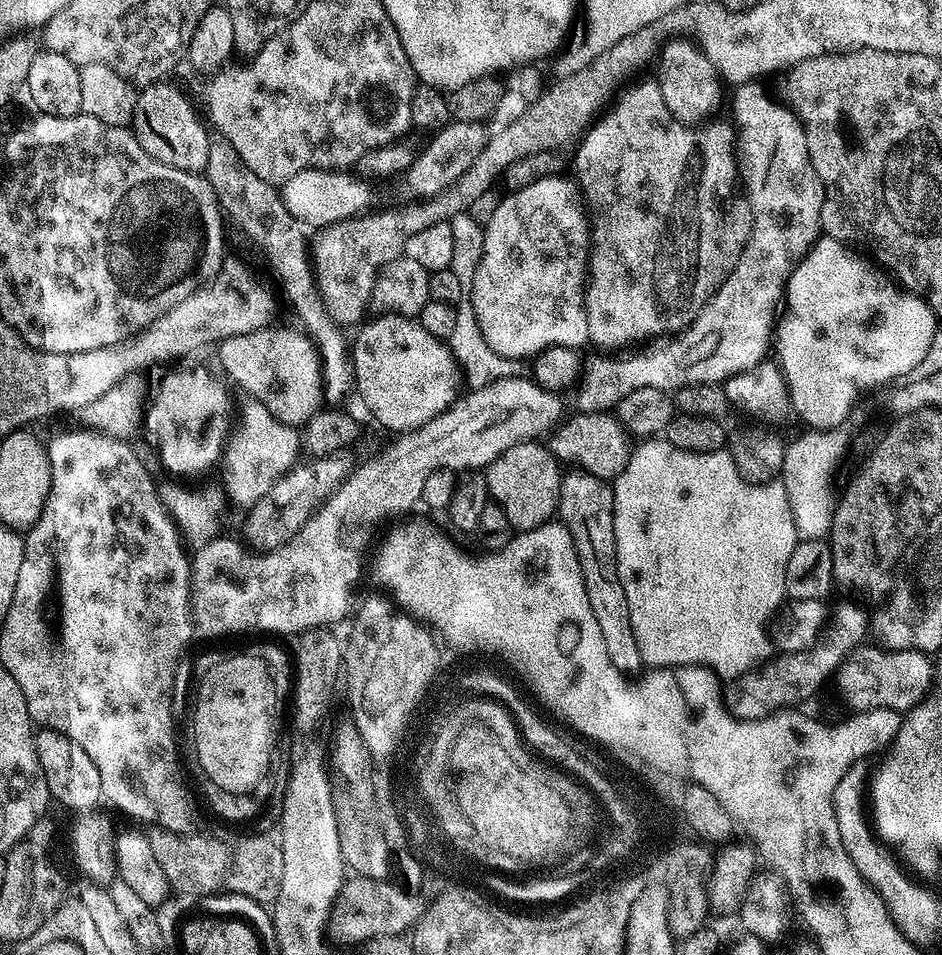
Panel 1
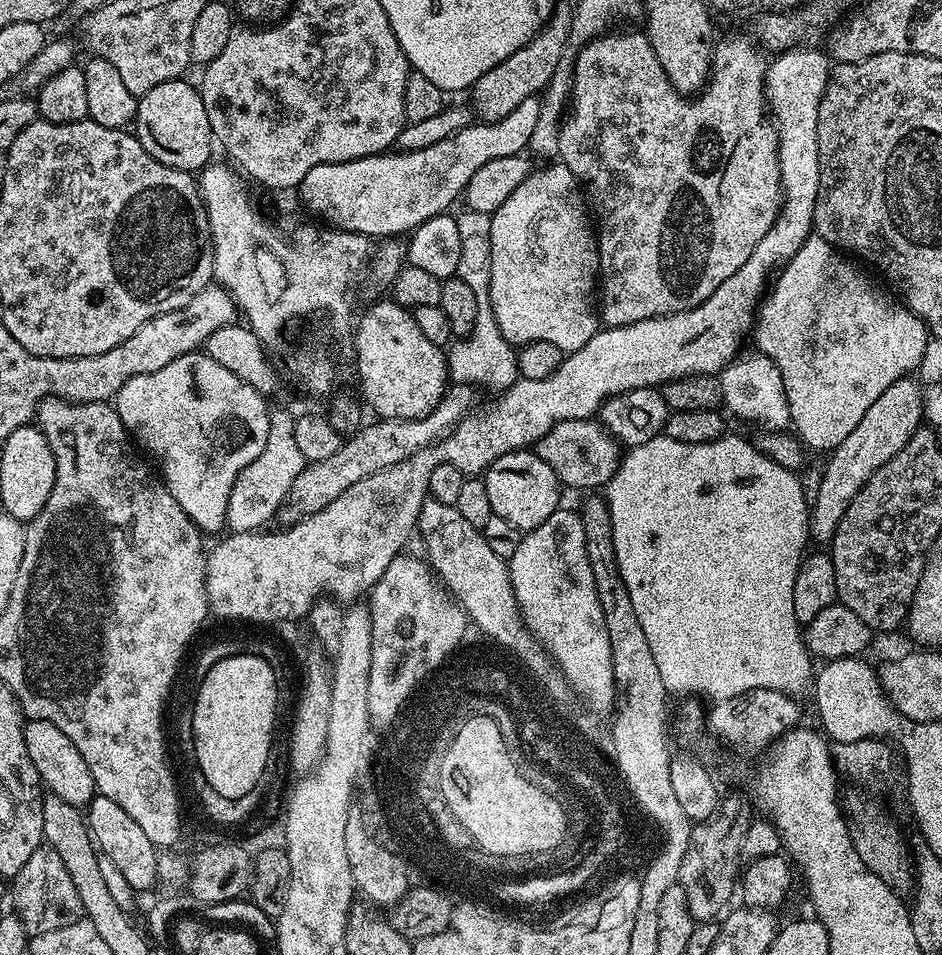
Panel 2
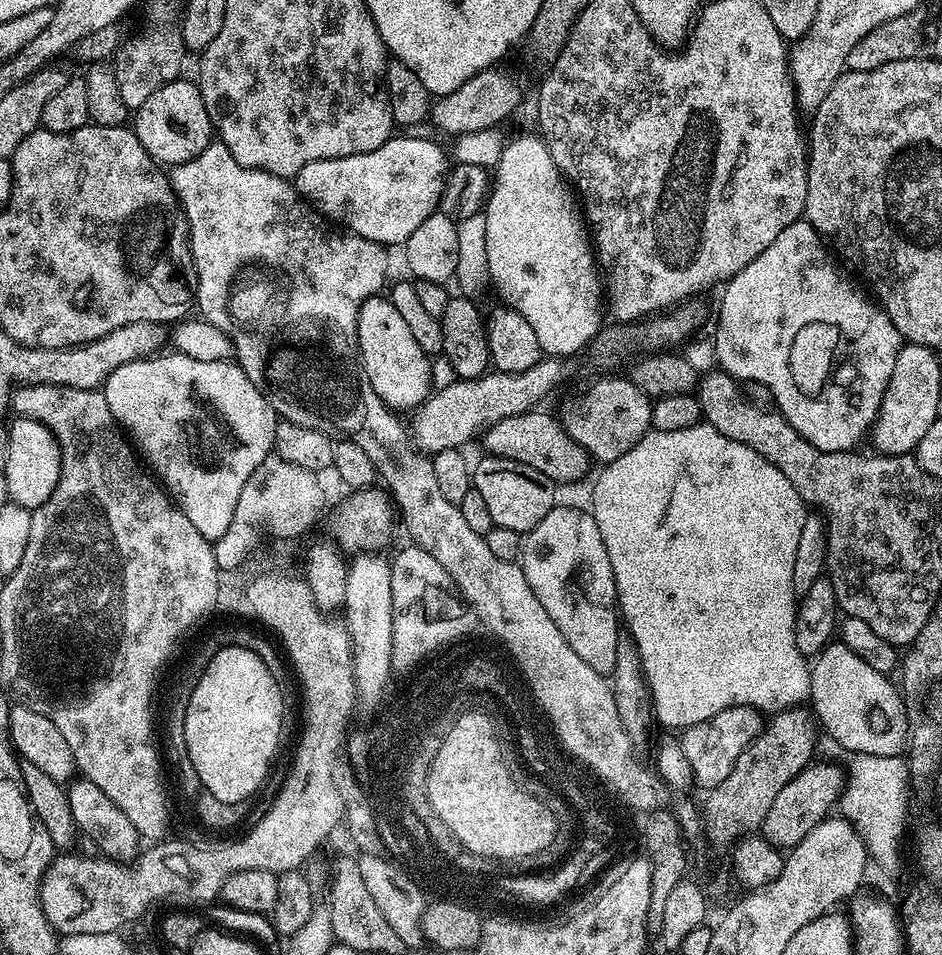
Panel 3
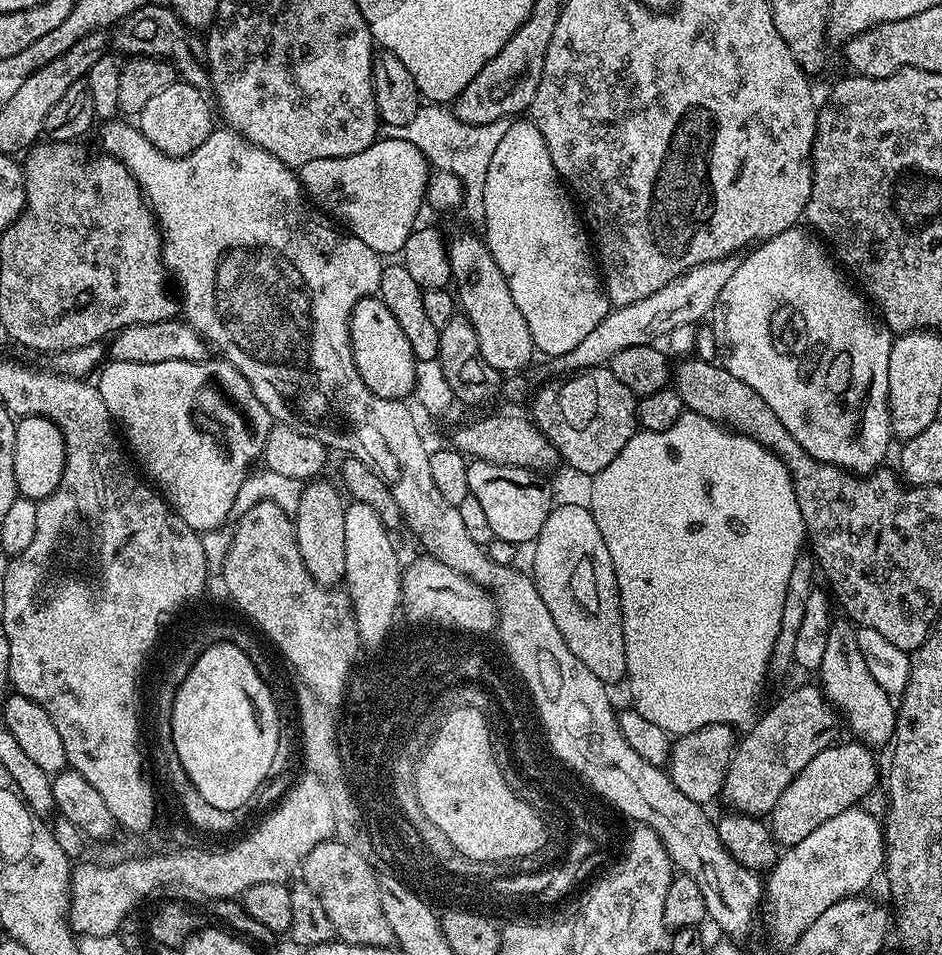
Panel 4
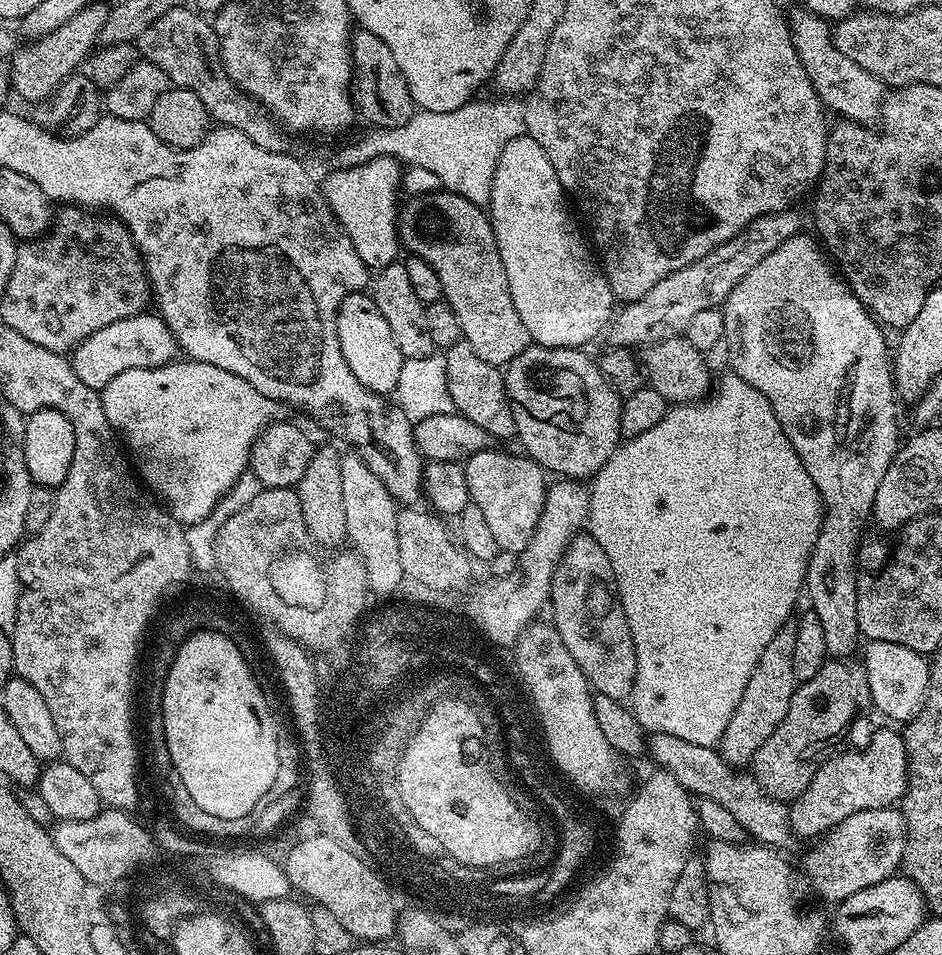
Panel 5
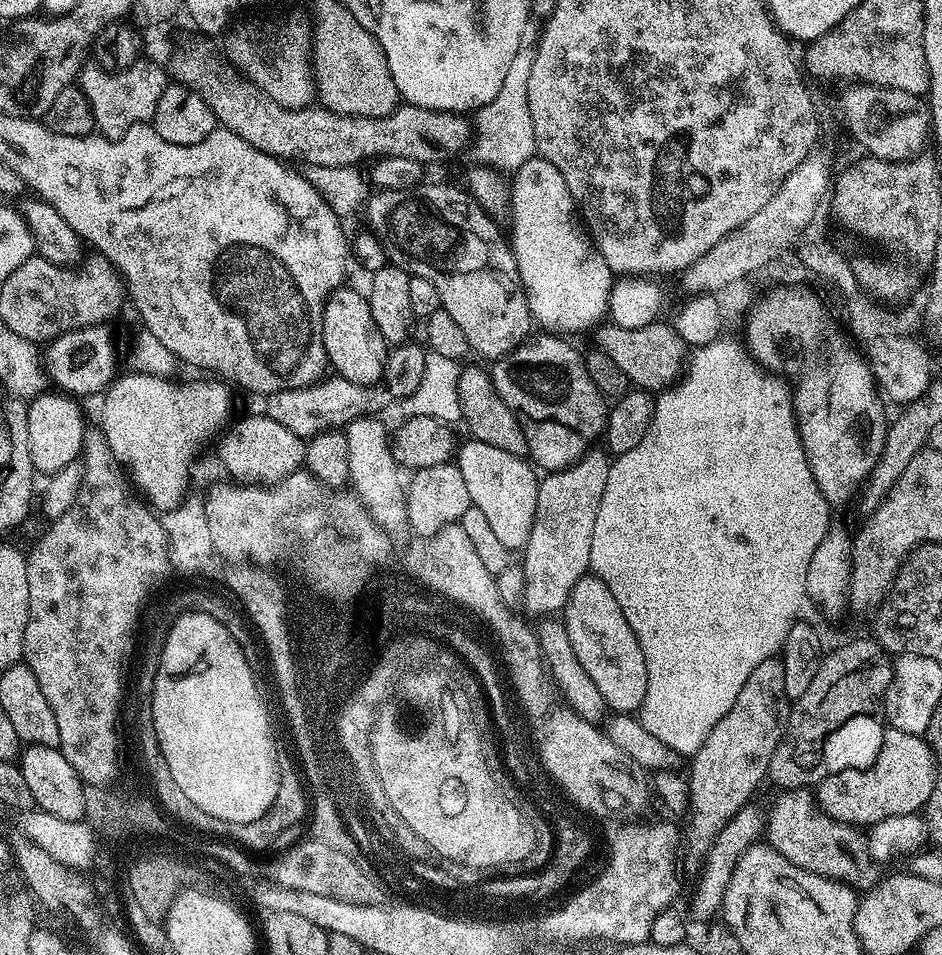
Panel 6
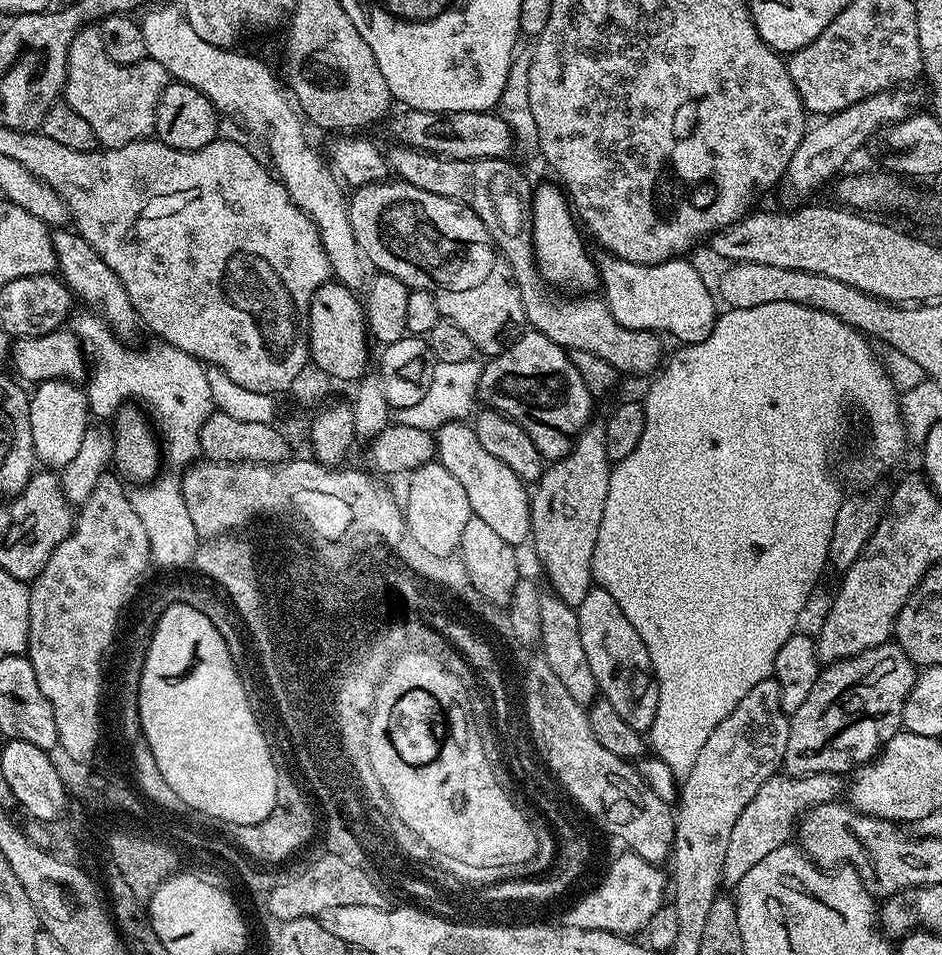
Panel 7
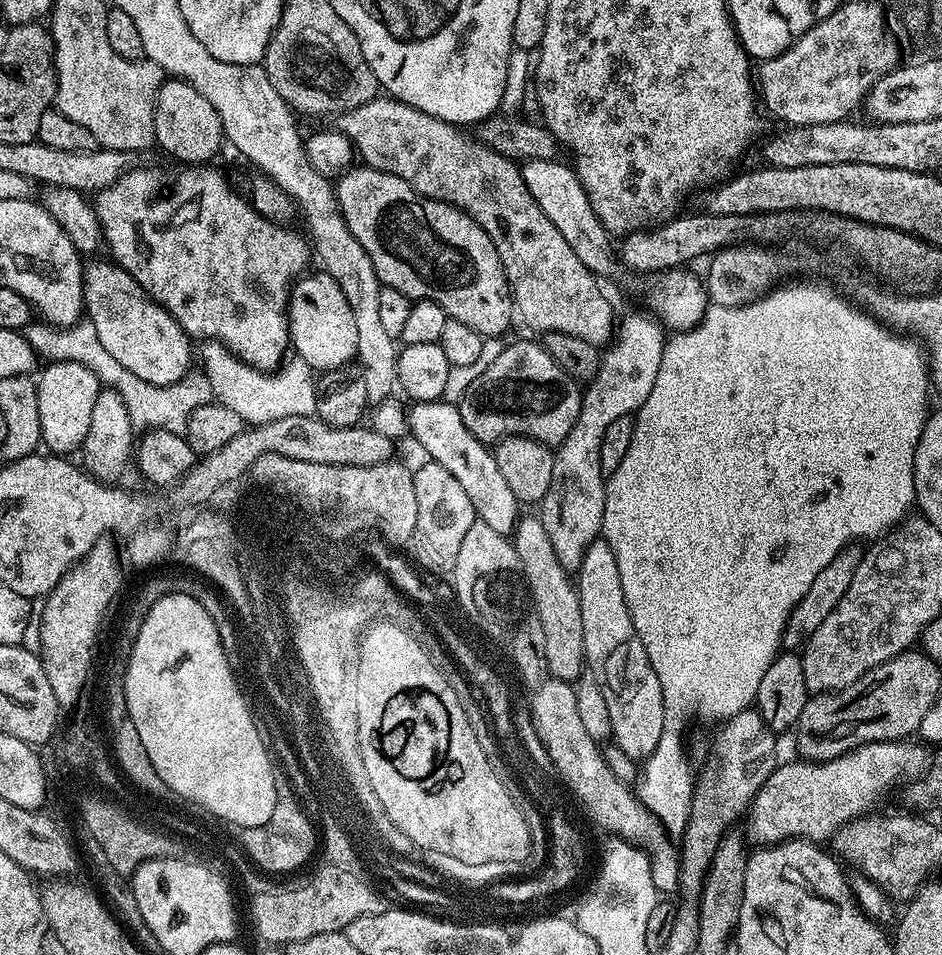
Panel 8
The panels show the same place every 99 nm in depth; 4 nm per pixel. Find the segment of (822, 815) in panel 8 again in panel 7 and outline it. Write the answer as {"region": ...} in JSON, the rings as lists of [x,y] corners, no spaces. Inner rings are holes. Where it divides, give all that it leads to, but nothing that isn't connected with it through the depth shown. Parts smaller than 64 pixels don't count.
{"region":[[[819,772],[813,776],[789,776],[777,774],[771,776],[762,786],[758,786],[758,794],[746,802],[746,810],[738,814],[738,822],[734,822],[734,830],[730,830],[730,842],[726,846],[726,854],[722,862],[723,883],[729,886],[739,884],[749,871],[750,866],[758,866],[770,850],[778,850],[793,839],[794,829],[798,821],[808,809],[819,804],[830,804],[841,795],[841,777],[831,772]]]}

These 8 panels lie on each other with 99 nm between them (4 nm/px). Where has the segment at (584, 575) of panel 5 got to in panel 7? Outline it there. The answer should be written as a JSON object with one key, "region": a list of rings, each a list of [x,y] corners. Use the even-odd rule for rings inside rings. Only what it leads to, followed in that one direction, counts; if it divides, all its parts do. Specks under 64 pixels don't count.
{"region":[[[594,586],[580,603],[576,617],[582,634],[582,650],[586,650],[586,662],[594,670],[599,695],[622,714],[622,722],[641,734],[647,733],[658,710],[658,682],[650,662],[650,654],[638,638],[638,630],[630,626],[622,606],[610,598],[605,588]]]}

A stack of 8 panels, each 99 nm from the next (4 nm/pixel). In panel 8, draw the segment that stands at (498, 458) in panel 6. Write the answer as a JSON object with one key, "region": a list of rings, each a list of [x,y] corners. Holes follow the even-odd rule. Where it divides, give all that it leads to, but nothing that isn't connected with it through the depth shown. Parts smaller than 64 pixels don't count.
{"region":[[[443,399],[422,400],[411,406],[413,408],[406,412],[411,439],[420,443],[421,450],[428,455],[425,457],[431,463],[450,470],[450,474],[462,482],[462,490],[466,490],[477,520],[486,522],[486,526],[498,530],[498,534],[511,537],[522,515],[522,505],[514,498],[514,490],[510,490],[505,476],[498,471],[493,449],[466,430],[466,422],[462,422],[462,414],[455,403],[447,403]]]}

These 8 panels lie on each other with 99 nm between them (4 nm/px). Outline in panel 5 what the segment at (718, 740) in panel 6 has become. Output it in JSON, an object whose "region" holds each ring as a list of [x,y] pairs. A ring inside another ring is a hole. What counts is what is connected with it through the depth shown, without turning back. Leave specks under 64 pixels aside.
{"region":[[[789,618],[778,634],[770,638],[766,650],[762,650],[762,658],[758,658],[758,666],[754,666],[754,674],[750,674],[750,682],[746,682],[746,690],[742,690],[742,698],[738,698],[738,706],[734,706],[734,714],[730,714],[730,722],[726,722],[726,730],[718,745],[718,751],[727,764],[751,765],[758,746],[762,746],[762,742],[766,742],[766,738],[778,730],[778,722],[786,718],[790,698],[798,687],[798,681],[794,678],[795,637],[796,620]]]}

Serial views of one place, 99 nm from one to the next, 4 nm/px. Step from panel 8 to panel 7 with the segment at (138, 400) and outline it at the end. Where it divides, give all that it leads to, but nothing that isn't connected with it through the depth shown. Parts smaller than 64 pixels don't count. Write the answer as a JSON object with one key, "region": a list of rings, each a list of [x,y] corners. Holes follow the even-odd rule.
{"region":[[[86,308],[75,311],[68,326],[79,338],[90,361],[86,382],[89,411],[95,417],[111,417],[114,408],[131,401],[128,400],[131,397],[146,400],[165,444],[163,462],[157,476],[162,480],[163,476],[181,480],[185,468],[203,457],[200,430],[205,418],[216,410],[205,365],[185,351],[163,342],[154,342],[156,344],[144,350],[123,346],[125,343],[108,324]]]}

